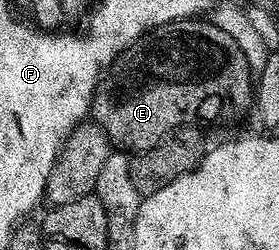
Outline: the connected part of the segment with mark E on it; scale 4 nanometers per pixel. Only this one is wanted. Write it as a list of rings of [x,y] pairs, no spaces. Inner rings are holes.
[[[193,18],[191,20],[175,20],[169,24],[163,24],[153,28],[150,32],[145,32],[143,36],[138,36],[129,48],[121,51],[118,59],[111,65],[110,71],[103,77],[98,91],[94,97],[94,103],[90,109],[95,123],[99,124],[108,134],[108,139],[113,145],[121,144],[124,148],[140,148],[136,150],[147,150],[160,143],[165,136],[177,131],[181,126],[187,125],[197,116],[200,120],[220,120],[223,116],[240,116],[248,107],[250,109],[254,104],[254,75],[248,68],[247,60],[238,42],[226,34],[211,19]]]

